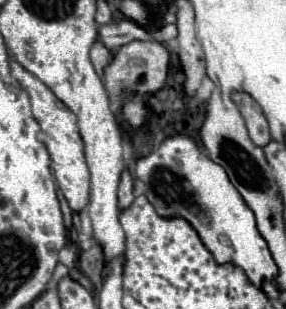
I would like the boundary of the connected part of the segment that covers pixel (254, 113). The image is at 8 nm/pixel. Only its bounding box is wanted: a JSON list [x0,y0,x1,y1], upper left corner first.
[232,92,270,146]

